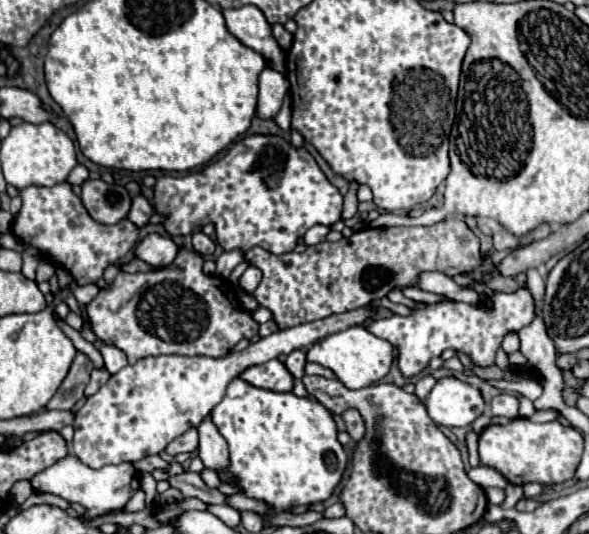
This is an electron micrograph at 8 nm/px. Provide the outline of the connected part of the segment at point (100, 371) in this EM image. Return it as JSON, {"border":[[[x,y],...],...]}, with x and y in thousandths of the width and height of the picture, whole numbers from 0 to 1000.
{"border":[[[160,689],[160,693],[156,693],[156,704],[153,704],[153,715],[149,715],[143,738],[146,738],[146,742],[163,738],[166,727],[170,727],[173,719],[183,715],[183,708],[187,708],[187,697],[183,697],[180,689]]]}

